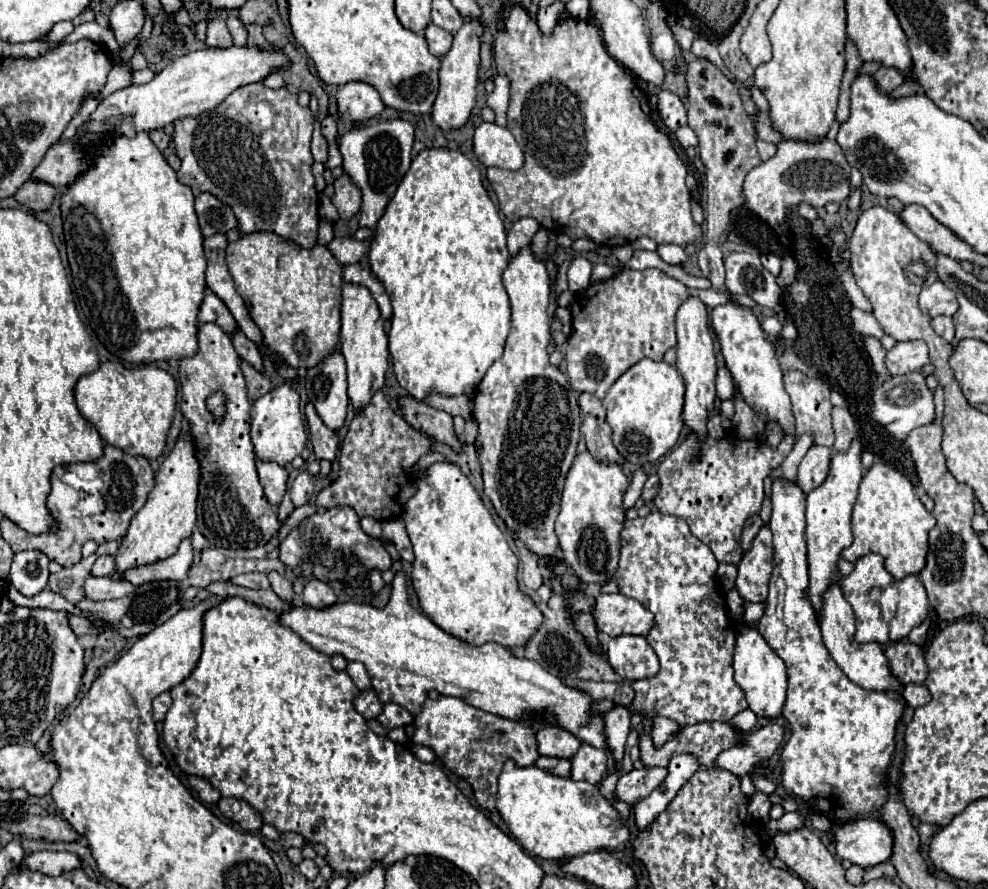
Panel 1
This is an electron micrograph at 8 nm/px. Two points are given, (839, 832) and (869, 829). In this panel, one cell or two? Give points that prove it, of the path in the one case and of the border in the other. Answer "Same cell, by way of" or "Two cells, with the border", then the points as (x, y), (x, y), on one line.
Same cell, by way of (854, 835)

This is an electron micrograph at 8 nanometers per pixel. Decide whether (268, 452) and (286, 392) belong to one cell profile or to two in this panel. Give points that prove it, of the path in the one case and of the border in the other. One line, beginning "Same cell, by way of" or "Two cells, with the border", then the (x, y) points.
Same cell, by way of (276, 440)

